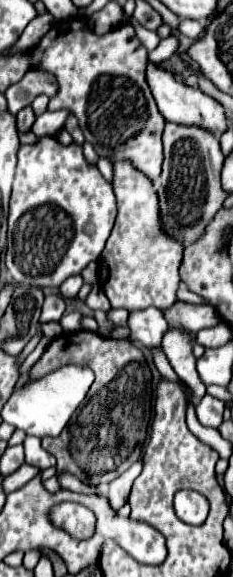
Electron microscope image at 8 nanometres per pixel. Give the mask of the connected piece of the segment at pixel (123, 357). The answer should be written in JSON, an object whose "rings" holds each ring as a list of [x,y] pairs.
{"rings":[[[75,331],[75,333],[63,333],[63,335],[55,337],[55,339],[49,343],[49,347],[47,347],[45,353],[41,355],[41,359],[31,367],[29,379],[27,379],[25,385],[29,385],[31,381],[37,381],[39,377],[45,377],[47,373],[51,373],[51,371],[55,371],[55,369],[59,369],[59,367],[63,367],[63,365],[89,367],[91,371],[95,371],[95,381],[93,381],[93,385],[91,385],[91,389],[89,389],[87,405],[83,405],[83,407],[79,409],[79,427],[67,427],[59,437],[43,437],[43,439],[41,439],[41,445],[43,445],[45,451],[49,451],[51,455],[57,457],[57,473],[71,473],[71,475],[75,475],[77,479],[81,479],[83,483],[91,483],[91,485],[107,483],[107,467],[113,471],[113,479],[115,479],[117,475],[125,473],[135,461],[139,461],[139,459],[143,457],[143,447],[145,447],[145,443],[147,443],[147,431],[149,431],[149,427],[151,427],[151,417],[153,417],[153,377],[151,377],[151,369],[149,369],[149,365],[147,365],[147,361],[145,361],[143,351],[137,349],[129,339],[103,339],[101,335],[91,333],[91,331]]]}

